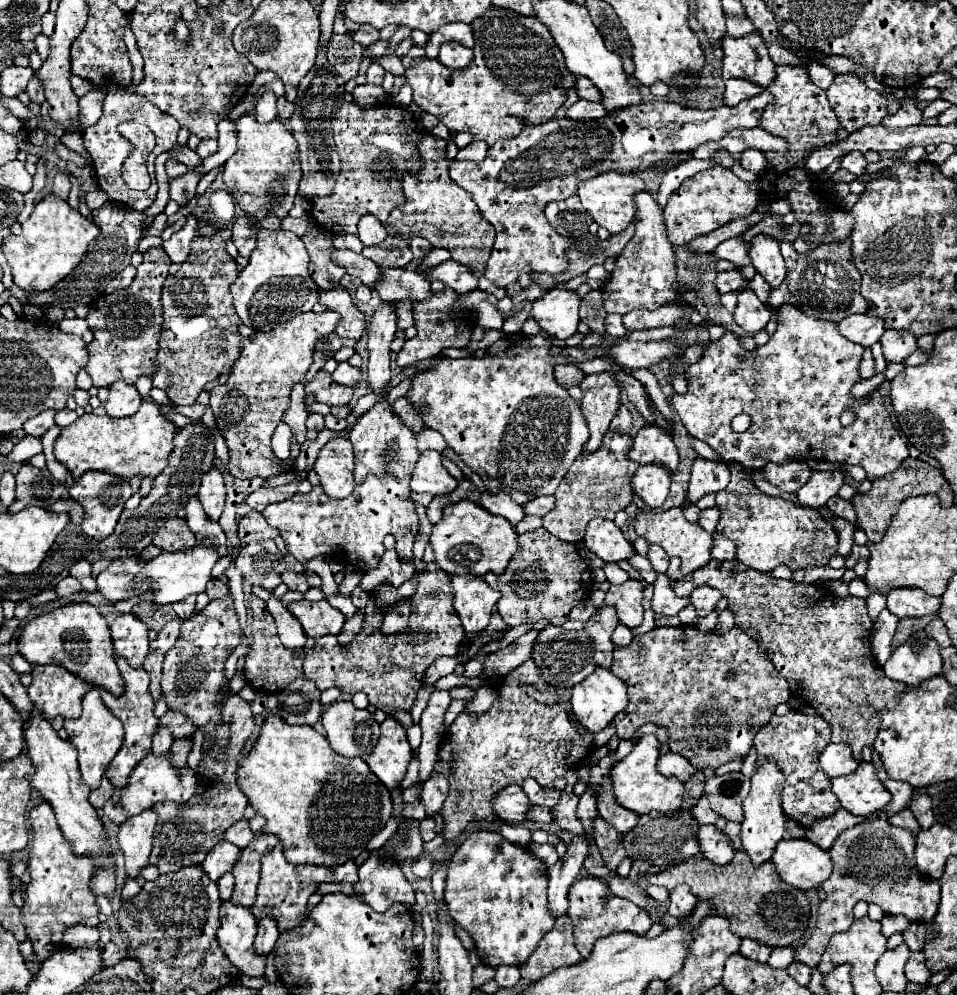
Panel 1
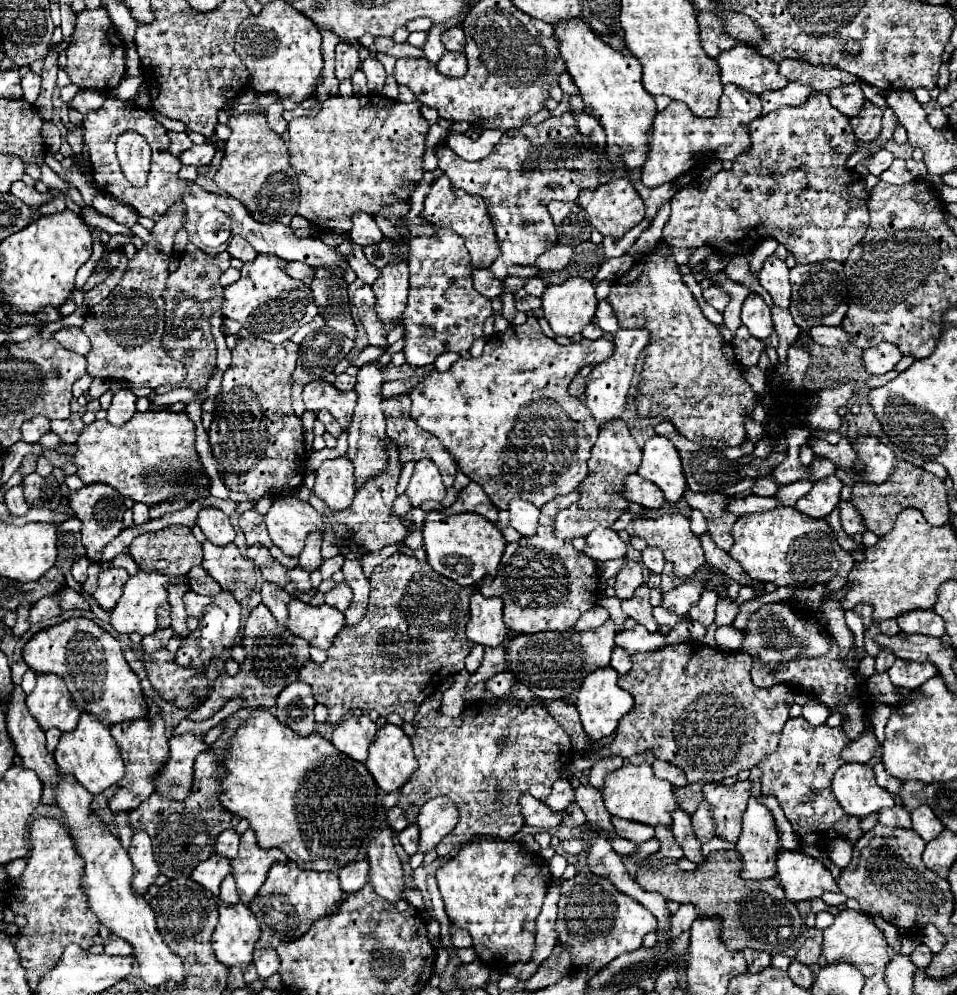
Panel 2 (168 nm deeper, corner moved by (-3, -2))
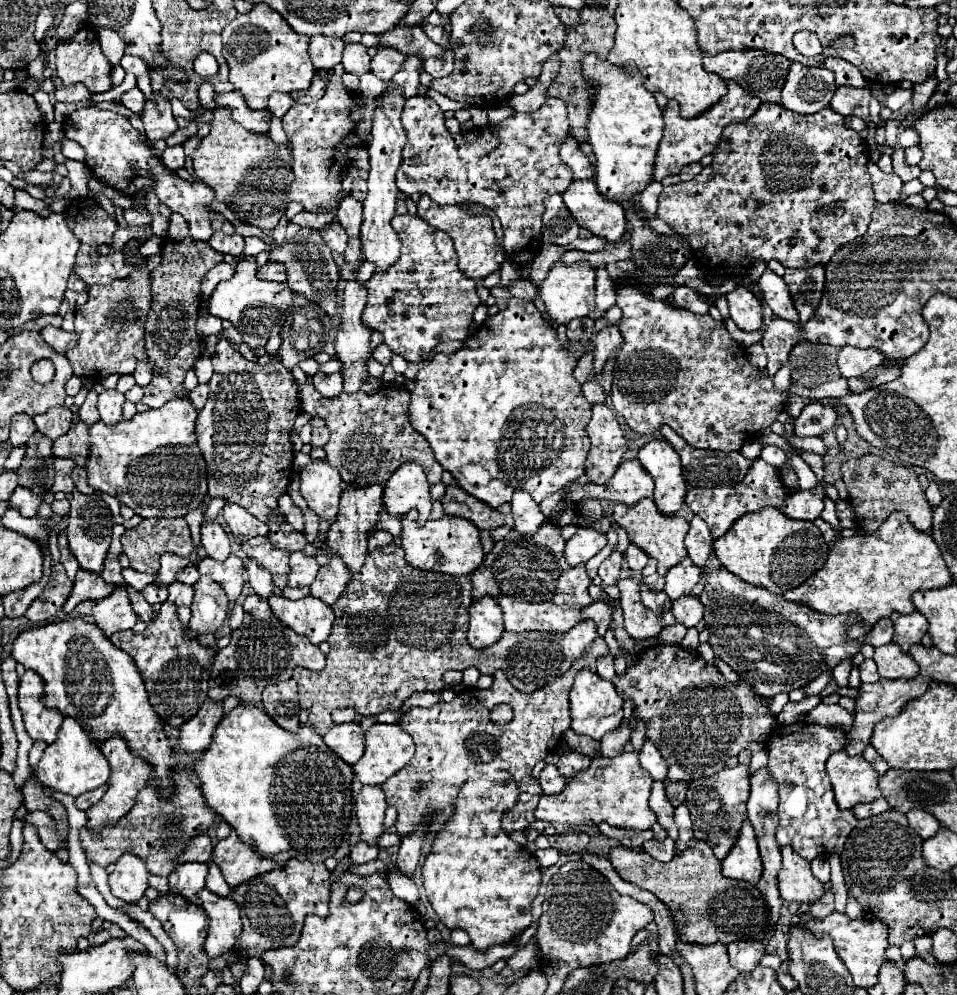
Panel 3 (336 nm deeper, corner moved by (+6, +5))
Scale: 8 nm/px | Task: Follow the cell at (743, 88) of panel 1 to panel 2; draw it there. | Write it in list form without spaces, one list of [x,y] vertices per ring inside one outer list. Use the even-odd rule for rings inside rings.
[[[724,85],[720,97],[720,111],[712,118],[696,117],[686,103],[672,101],[654,119],[652,147],[642,167],[642,183],[646,187],[658,187],[672,183],[682,173],[692,171],[697,163],[706,165],[710,160],[736,159],[738,155],[750,151],[750,121],[762,115],[762,101],[758,95],[744,91],[738,85]]]

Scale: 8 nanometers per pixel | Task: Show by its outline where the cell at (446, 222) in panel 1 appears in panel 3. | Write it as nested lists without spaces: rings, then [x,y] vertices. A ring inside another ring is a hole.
[[[421,196],[419,204],[417,204],[417,216],[423,218],[427,224],[431,224],[437,230],[447,232],[453,242],[455,242],[455,250],[459,256],[459,270],[473,280],[483,280],[485,276],[489,276],[491,272],[497,272],[505,260],[505,254],[501,252],[501,248],[497,246],[497,236],[493,232],[493,224],[489,216],[473,216],[467,214],[461,206],[441,206],[435,204],[433,200],[429,200],[429,196]]]

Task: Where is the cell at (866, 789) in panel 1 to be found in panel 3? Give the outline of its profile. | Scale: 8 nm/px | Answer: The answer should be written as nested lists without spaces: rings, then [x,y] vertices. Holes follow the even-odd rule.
[[[845,750],[833,752],[827,760],[827,774],[829,774],[831,784],[833,784],[835,802],[841,810],[847,810],[847,808],[853,808],[857,804],[873,802],[873,800],[881,798],[881,790],[877,786],[879,774],[875,772],[875,768],[869,762],[863,760],[863,756],[849,756]]]

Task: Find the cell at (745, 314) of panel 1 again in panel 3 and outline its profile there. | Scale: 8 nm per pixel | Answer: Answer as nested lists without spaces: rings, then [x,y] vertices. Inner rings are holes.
[[[737,286],[733,292],[729,292],[727,304],[729,304],[729,314],[731,314],[733,322],[741,330],[755,332],[763,326],[761,302],[745,286]]]

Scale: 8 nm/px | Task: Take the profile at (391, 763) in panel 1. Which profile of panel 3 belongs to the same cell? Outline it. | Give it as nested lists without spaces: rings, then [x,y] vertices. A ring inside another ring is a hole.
[[[373,724],[365,738],[365,754],[353,766],[361,784],[383,784],[413,758],[413,738],[399,724]]]

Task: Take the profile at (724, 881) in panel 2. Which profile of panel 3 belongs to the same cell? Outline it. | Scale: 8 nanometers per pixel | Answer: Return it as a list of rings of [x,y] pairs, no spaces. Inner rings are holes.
[[[691,840],[687,850],[663,864],[645,852],[633,852],[621,846],[609,850],[609,862],[617,874],[641,890],[655,894],[669,910],[681,940],[687,944],[729,944],[733,940],[761,940],[769,954],[787,960],[787,936],[767,926],[767,908],[759,890],[751,884],[729,880],[721,874],[721,862],[713,856],[709,844]]]

